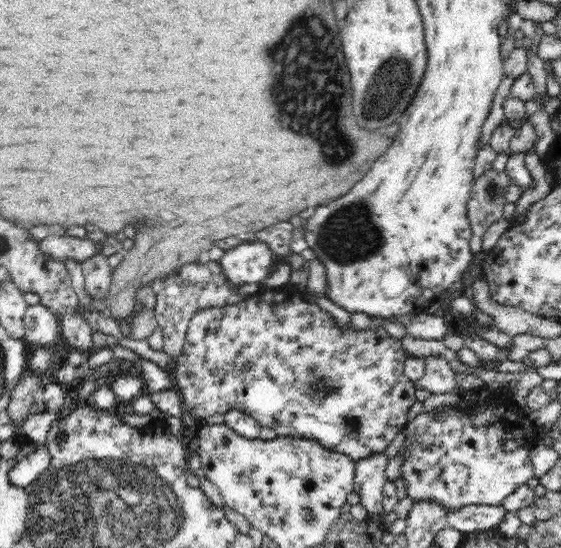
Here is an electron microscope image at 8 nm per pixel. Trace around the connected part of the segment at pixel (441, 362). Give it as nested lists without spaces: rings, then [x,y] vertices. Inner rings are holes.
[[[431,357],[425,360],[425,373],[414,382],[413,390],[431,391],[432,394],[445,395],[458,387],[453,367],[443,358]]]

